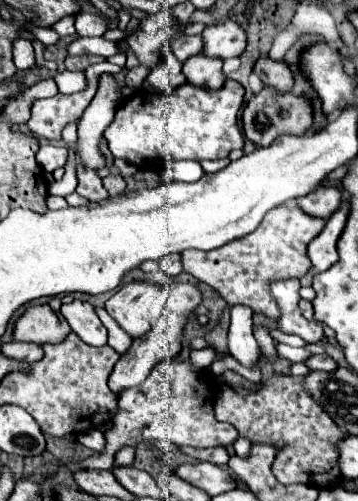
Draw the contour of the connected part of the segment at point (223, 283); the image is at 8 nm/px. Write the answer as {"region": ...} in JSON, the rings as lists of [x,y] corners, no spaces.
{"region":[[[280,205],[278,209],[266,213],[258,229],[252,231],[250,235],[234,239],[212,251],[190,249],[182,255],[182,265],[186,273],[194,275],[198,281],[204,281],[212,289],[216,289],[228,305],[242,303],[276,321],[278,307],[274,305],[274,299],[270,299],[268,283],[274,279],[286,277],[300,279],[302,275],[306,275],[306,271],[310,269],[306,245],[322,231],[322,227],[324,221],[318,221],[316,217],[302,213],[302,209],[298,207],[288,209],[286,205]]]}

